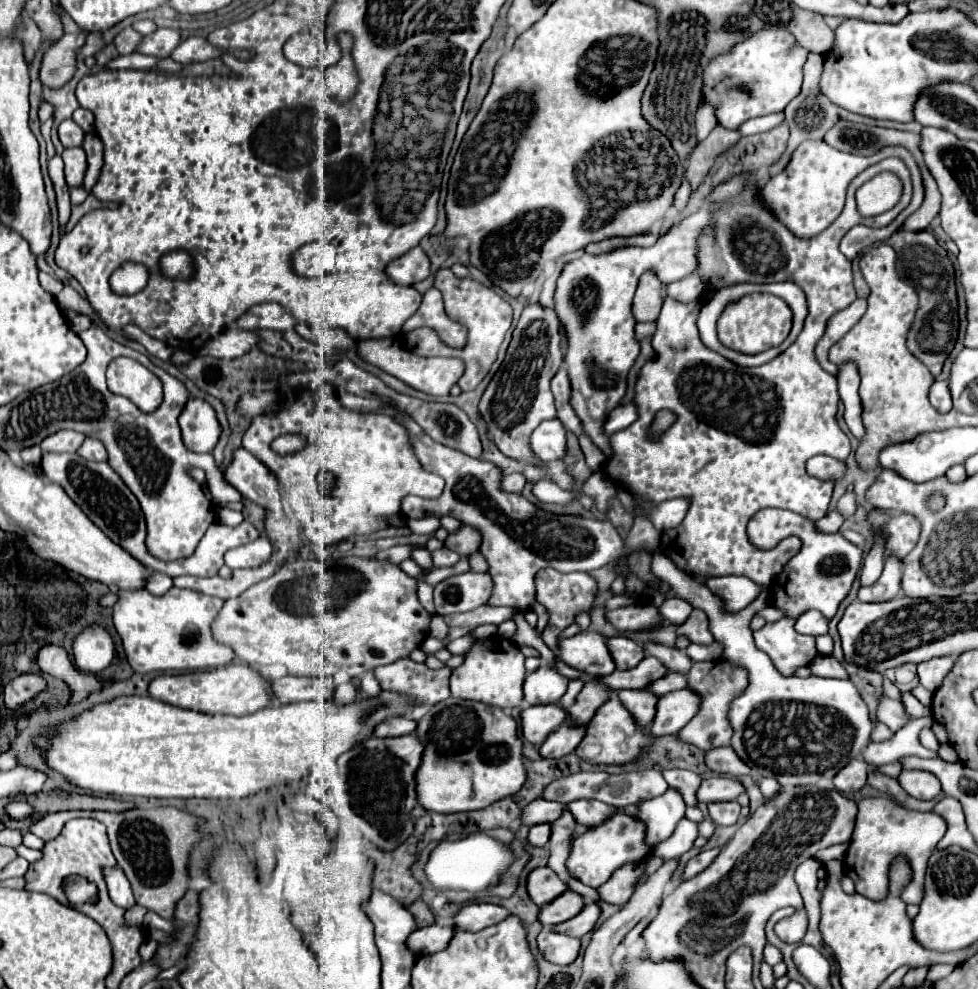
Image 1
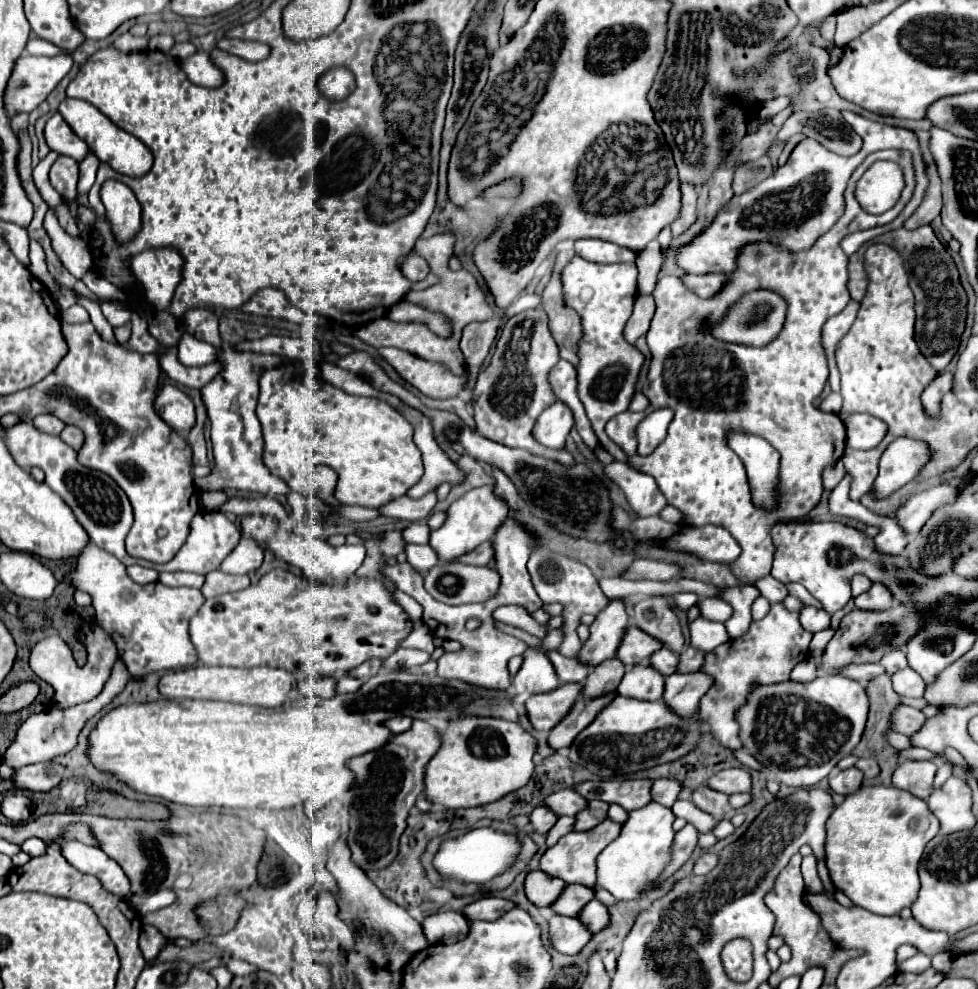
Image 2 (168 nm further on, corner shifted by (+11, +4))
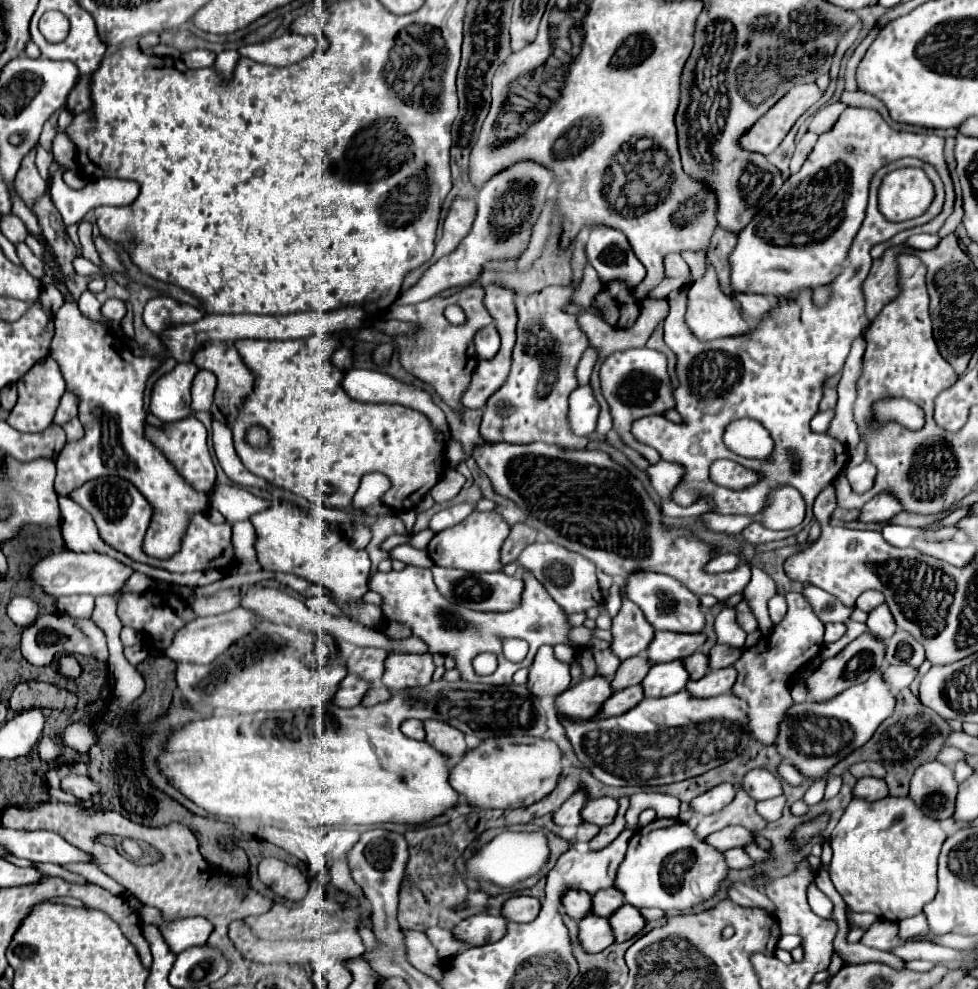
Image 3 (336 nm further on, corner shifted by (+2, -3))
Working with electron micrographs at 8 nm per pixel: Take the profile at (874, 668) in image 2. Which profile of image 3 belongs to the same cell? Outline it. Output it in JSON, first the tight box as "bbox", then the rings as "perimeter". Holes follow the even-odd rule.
{"bbox":[883,665,917,691],"perimeter":[[[897,665],[897,667],[885,667],[883,669],[883,677],[885,681],[891,685],[893,691],[901,691],[905,687],[909,687],[913,683],[913,679],[917,677],[917,669],[909,667],[909,665]]]}

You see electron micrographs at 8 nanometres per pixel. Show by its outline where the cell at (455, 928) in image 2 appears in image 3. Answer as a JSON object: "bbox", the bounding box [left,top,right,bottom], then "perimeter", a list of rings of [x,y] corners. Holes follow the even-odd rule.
{"bbox":[453,913,507,947],"perimeter":[[[479,913],[479,915],[473,915],[465,921],[461,921],[453,933],[457,937],[463,937],[465,941],[469,941],[473,947],[479,947],[485,943],[499,941],[505,935],[505,927],[507,927],[505,917]]]}

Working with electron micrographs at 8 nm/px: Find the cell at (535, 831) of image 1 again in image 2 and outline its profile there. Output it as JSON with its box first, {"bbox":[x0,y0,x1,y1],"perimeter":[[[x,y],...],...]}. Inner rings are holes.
{"bbox":[530,806,558,834],"perimeter":[[[538,806],[532,814],[530,814],[530,828],[534,832],[546,834],[554,824],[556,824],[558,816],[554,812],[550,812],[546,806]]]}

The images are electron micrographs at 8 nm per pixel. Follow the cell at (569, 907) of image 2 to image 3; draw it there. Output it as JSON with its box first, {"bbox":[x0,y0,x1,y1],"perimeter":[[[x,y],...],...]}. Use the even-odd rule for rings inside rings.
{"bbox":[593,887,625,917],"perimeter":[[[609,887],[593,895],[593,913],[601,917],[611,917],[625,903],[623,893],[617,887]]]}

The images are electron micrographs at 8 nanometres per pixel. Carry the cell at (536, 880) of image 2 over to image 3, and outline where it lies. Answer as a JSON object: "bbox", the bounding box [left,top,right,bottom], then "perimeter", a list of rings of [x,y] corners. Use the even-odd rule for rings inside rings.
{"bbox":[563,891,591,921],"perimeter":[[[567,891],[563,897],[563,907],[567,911],[567,915],[571,915],[573,919],[581,921],[581,917],[587,917],[591,913],[591,895],[585,891]]]}

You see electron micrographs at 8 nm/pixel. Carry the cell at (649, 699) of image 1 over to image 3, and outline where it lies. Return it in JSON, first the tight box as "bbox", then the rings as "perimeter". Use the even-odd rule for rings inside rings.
{"bbox":[643,661,689,697],"perimeter":[[[683,661],[657,663],[647,673],[643,681],[643,689],[647,697],[665,697],[665,695],[673,695],[685,689],[687,681],[689,681],[689,673]]]}

